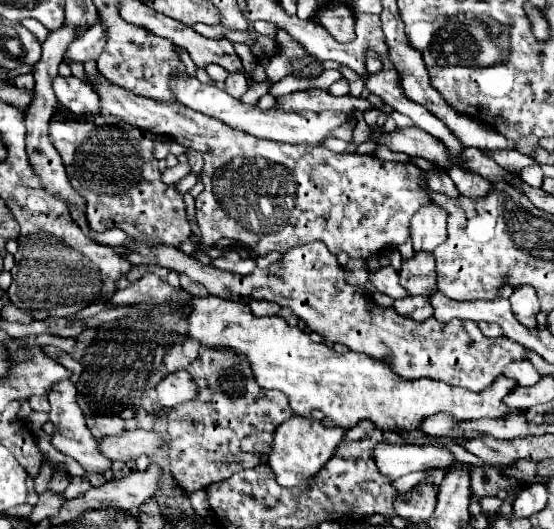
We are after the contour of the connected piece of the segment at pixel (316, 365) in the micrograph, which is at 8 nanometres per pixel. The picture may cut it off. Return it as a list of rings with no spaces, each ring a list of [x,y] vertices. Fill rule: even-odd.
[[[145,273],[137,283],[131,283],[125,289],[115,291],[113,299],[107,301],[107,305],[103,301],[97,301],[89,307],[85,307],[85,311],[81,311],[77,317],[93,317],[97,315],[101,309],[113,307],[113,305],[155,305],[161,301],[171,301],[171,303],[193,303],[193,313],[187,318],[188,333],[187,337],[197,339],[205,345],[227,345],[231,349],[235,349],[237,353],[247,355],[247,359],[251,361],[255,379],[261,387],[265,389],[277,389],[283,391],[289,397],[291,409],[293,413],[301,415],[301,417],[311,417],[313,411],[323,411],[325,413],[325,425],[327,427],[341,427],[341,429],[349,429],[355,427],[357,421],[361,419],[369,419],[373,421],[377,427],[381,429],[399,429],[399,431],[417,431],[421,429],[421,423],[427,417],[445,413],[457,421],[469,421],[469,419],[483,419],[483,417],[505,417],[509,413],[521,413],[521,409],[511,409],[503,403],[503,397],[509,395],[509,391],[513,391],[513,379],[501,377],[497,379],[497,383],[493,383],[493,387],[475,393],[475,391],[465,391],[461,387],[453,387],[447,383],[441,383],[437,379],[429,379],[429,377],[421,377],[421,379],[403,379],[397,373],[393,373],[387,365],[385,359],[373,359],[365,353],[357,353],[357,351],[347,351],[347,353],[337,353],[333,347],[327,347],[325,343],[315,343],[311,341],[309,333],[301,331],[299,327],[291,327],[285,319],[281,317],[255,317],[249,309],[247,303],[237,303],[237,301],[227,301],[227,299],[219,299],[219,297],[205,297],[205,299],[197,299],[191,297],[189,293],[185,293],[183,289],[175,291],[169,283],[165,283],[163,279],[159,279],[155,273]]]

